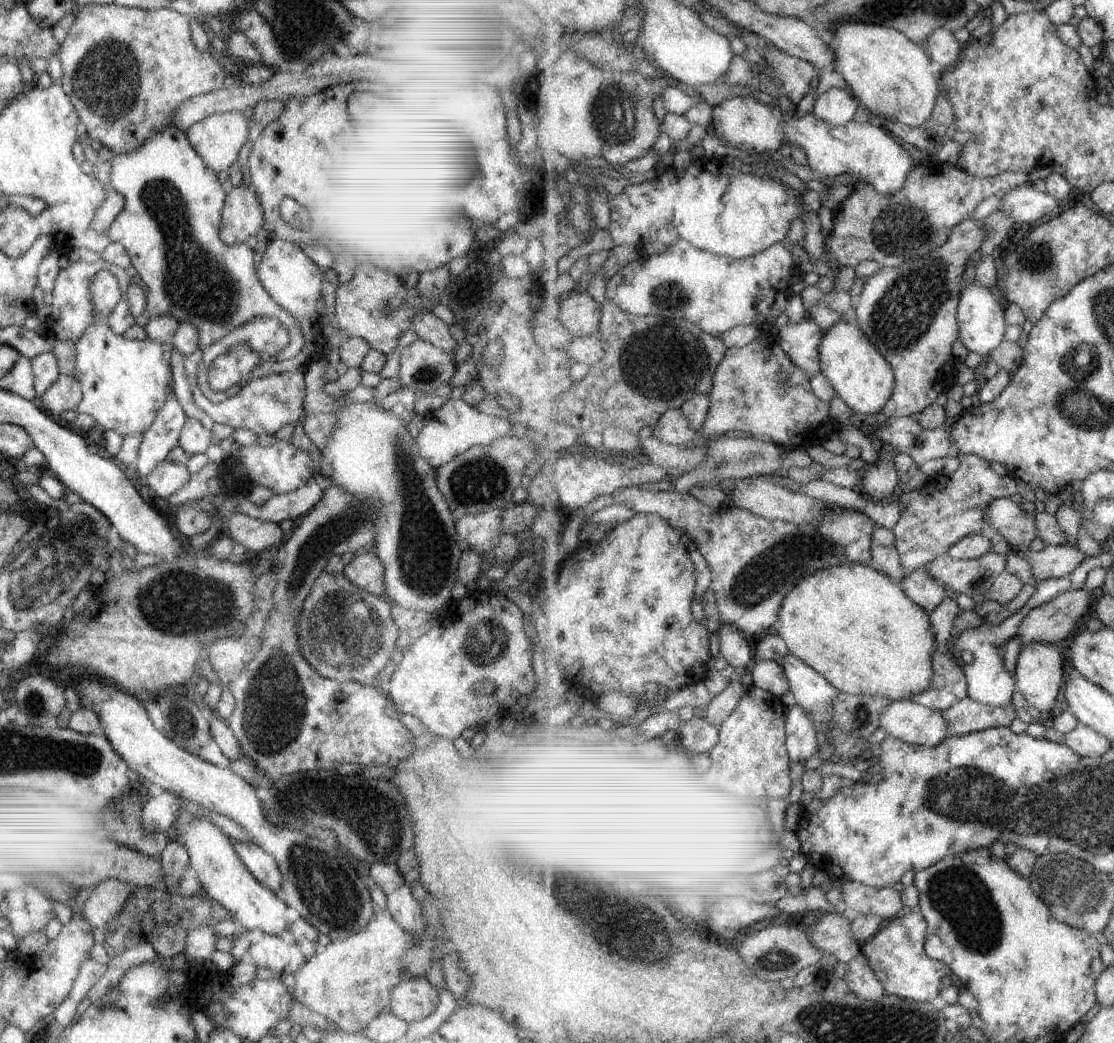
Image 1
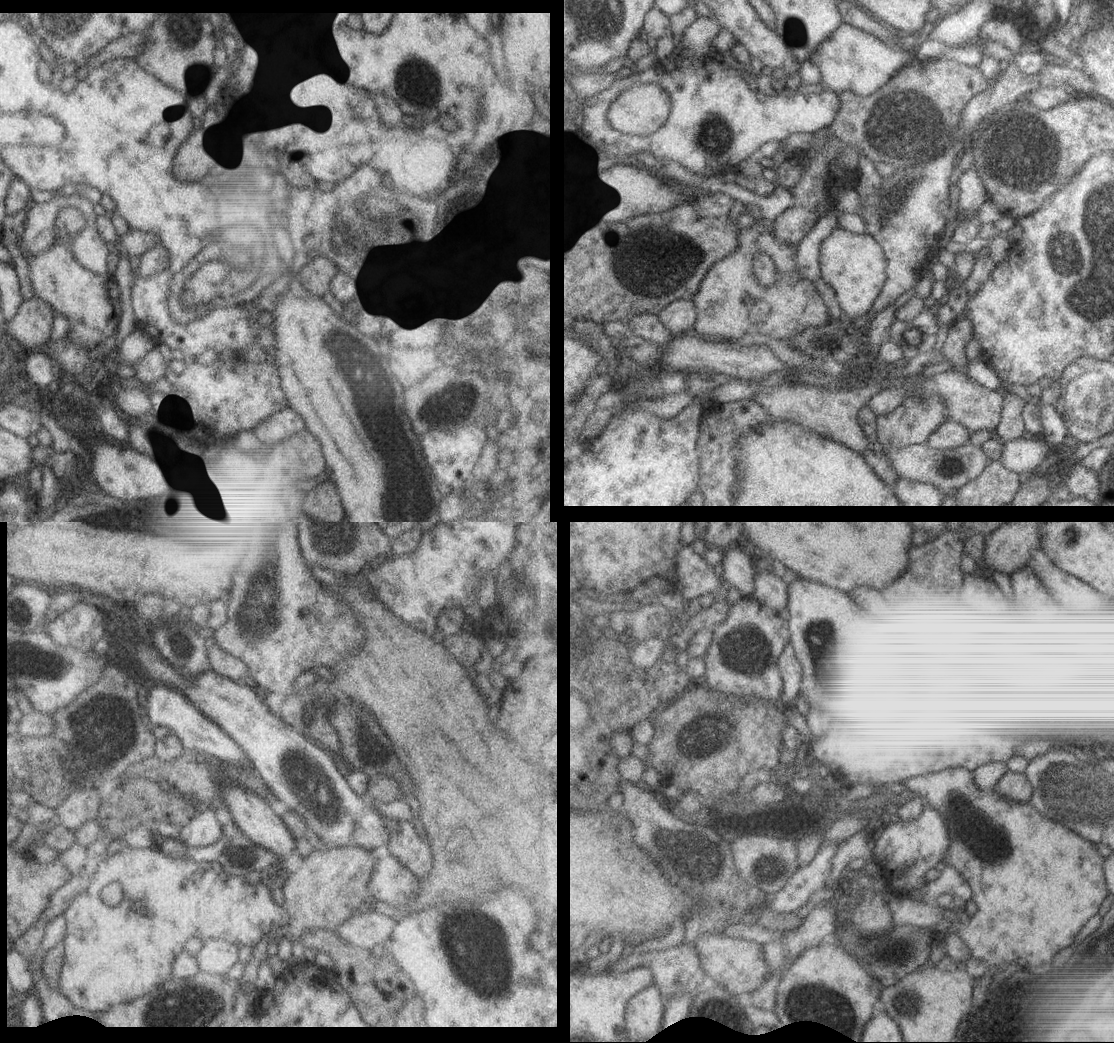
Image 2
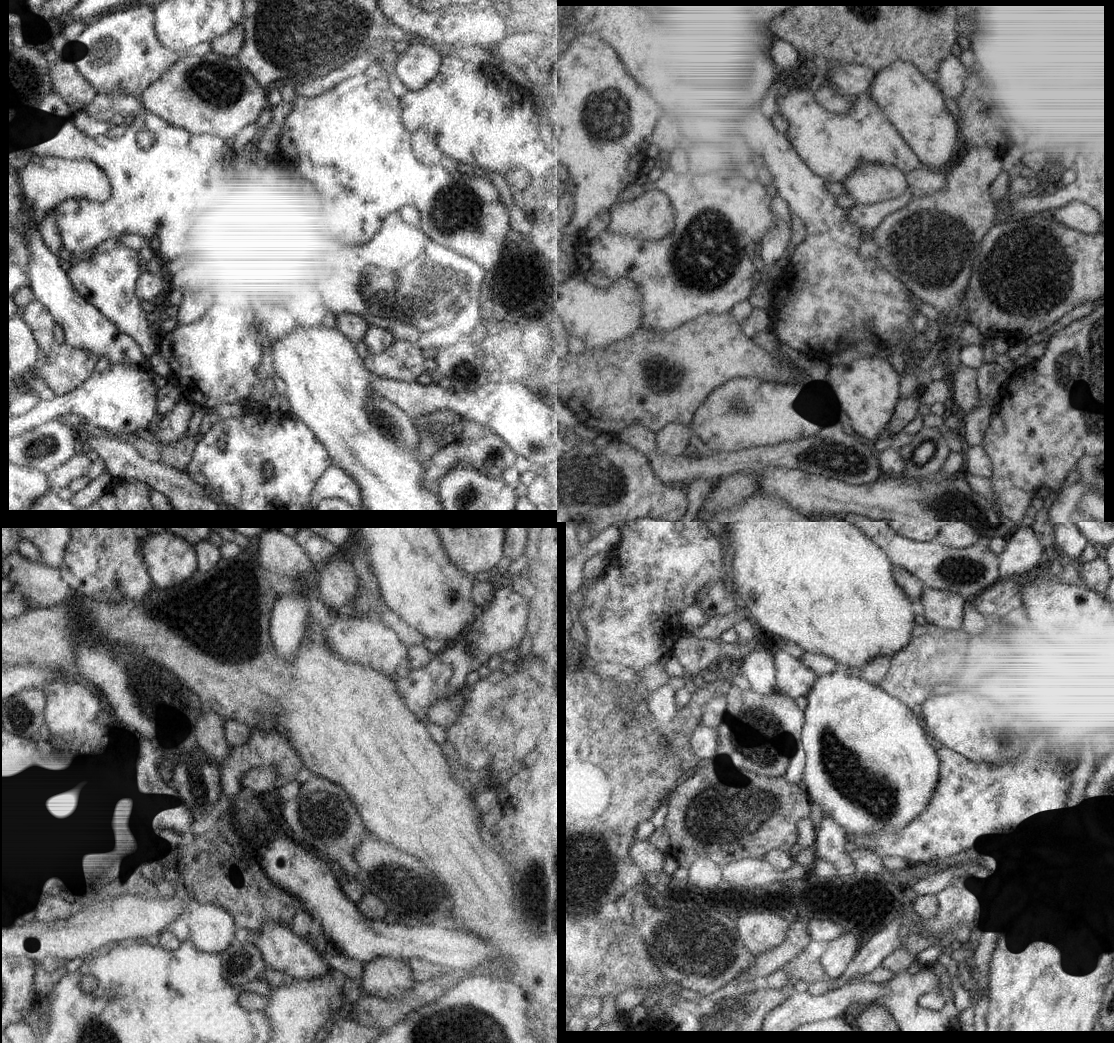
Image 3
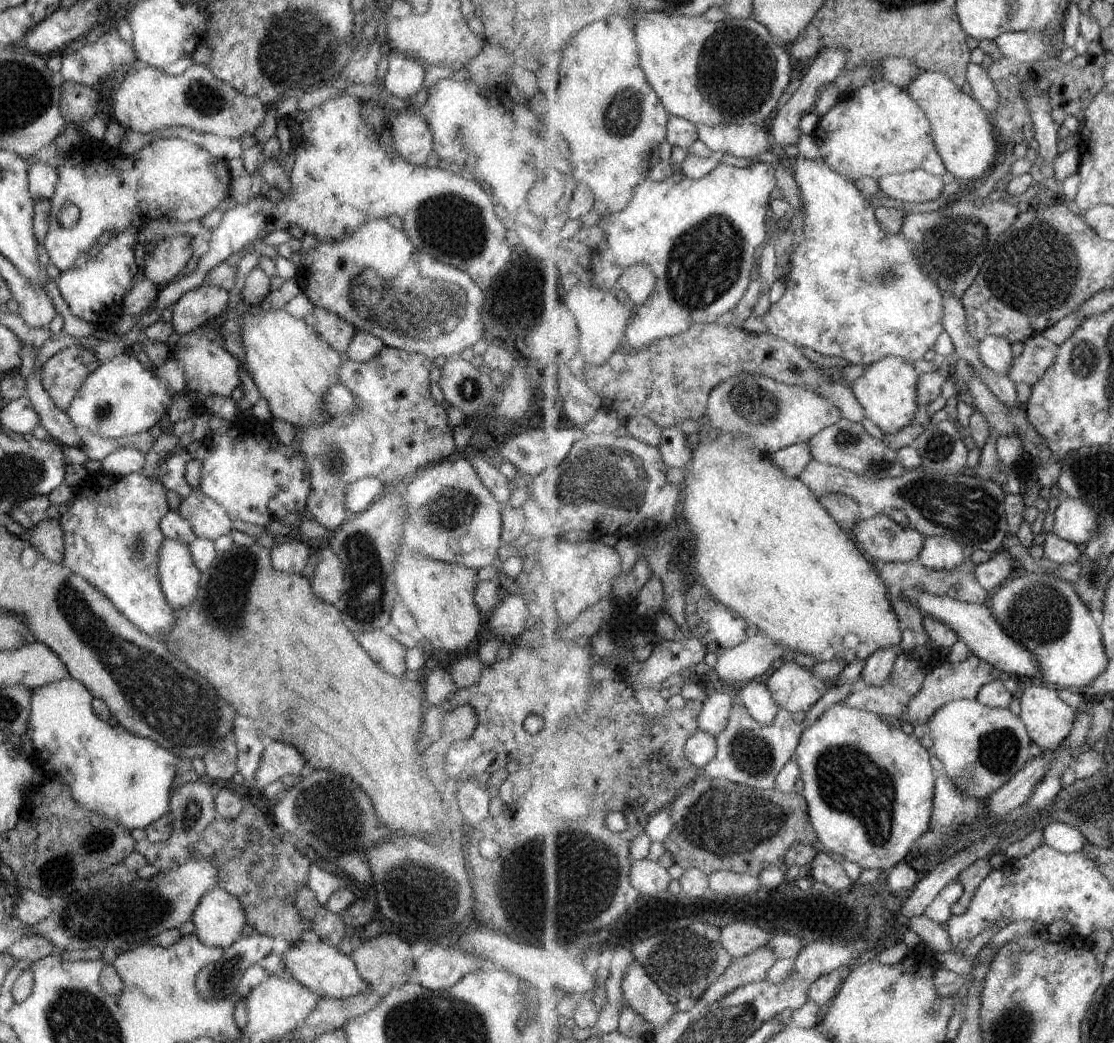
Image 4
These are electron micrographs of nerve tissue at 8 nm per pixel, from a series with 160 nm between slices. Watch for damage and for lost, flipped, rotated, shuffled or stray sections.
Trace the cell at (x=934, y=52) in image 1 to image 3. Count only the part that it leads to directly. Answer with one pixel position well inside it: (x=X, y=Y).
(x=953, y=74)

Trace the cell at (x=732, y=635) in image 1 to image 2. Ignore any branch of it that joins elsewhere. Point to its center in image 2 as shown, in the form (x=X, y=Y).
(x=739, y=569)

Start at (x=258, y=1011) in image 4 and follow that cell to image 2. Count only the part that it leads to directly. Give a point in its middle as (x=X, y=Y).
(x=332, y=885)

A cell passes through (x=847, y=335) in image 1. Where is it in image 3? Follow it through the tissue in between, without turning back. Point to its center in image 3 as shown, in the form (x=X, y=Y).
(x=869, y=391)

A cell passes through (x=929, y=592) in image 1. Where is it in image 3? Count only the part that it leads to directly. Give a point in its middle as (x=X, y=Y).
(x=945, y=609)

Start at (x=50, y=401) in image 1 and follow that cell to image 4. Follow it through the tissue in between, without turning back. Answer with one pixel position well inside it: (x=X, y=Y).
(x=62, y=374)

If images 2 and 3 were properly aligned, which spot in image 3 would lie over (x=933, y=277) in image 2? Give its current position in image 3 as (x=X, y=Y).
(x=937, y=393)

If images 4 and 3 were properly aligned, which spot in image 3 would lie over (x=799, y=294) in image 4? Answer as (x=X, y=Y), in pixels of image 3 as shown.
(x=788, y=300)

